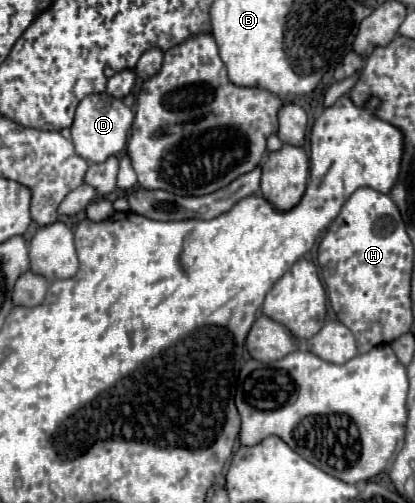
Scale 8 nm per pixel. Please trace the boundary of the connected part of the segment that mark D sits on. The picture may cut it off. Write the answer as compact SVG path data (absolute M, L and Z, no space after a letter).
M91 94L85 96L75 112L75 122L71 124L71 138L75 152L87 162L105 162L109 156L117 156L127 146L127 134L133 122L133 112L117 98L109 94Z

